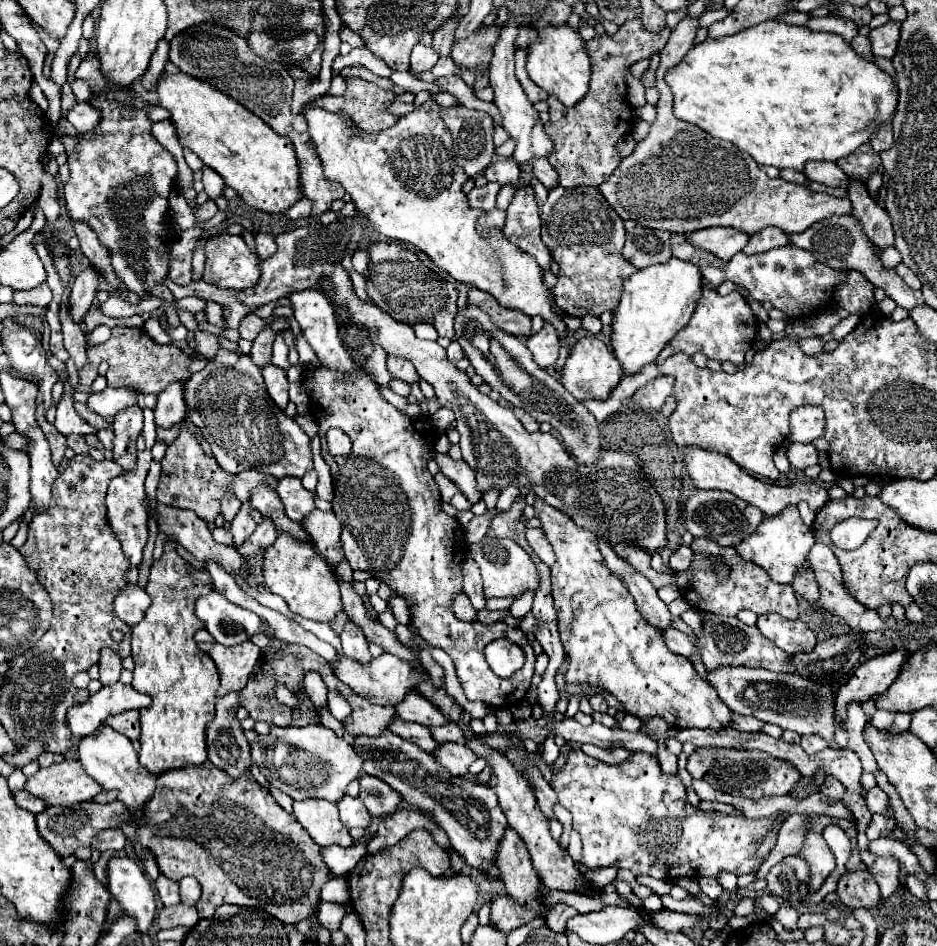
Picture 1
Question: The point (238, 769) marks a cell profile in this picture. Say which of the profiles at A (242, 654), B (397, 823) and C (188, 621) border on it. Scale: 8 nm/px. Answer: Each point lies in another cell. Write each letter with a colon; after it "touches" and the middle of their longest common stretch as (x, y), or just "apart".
A: touches (229, 692)
B: apart
C: touches (206, 727)

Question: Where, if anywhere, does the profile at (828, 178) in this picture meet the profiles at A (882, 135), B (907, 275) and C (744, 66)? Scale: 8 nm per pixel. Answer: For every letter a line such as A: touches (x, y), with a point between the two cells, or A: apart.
A: apart
B: apart
C: touches (817, 161)

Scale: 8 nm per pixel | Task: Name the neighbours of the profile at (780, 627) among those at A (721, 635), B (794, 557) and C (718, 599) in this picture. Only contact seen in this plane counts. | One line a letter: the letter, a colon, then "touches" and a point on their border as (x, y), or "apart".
A: touches (772, 642)
B: apart
C: touches (779, 614)

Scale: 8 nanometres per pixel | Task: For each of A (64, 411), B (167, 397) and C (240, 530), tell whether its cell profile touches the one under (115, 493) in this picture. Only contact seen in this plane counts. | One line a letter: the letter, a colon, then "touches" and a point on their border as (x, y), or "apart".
A: apart
B: touches (154, 418)
C: apart

